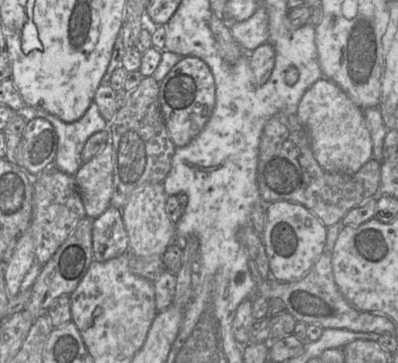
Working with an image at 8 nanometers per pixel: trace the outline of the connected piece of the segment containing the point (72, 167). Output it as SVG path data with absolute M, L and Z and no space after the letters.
M95 101L82 118L72 123L66 123L42 109L30 106L24 106L16 113L26 121L44 118L53 125L58 138L54 166L70 176L75 176L83 164L81 152L86 141L93 134L107 130L109 126L109 122L101 116Z

